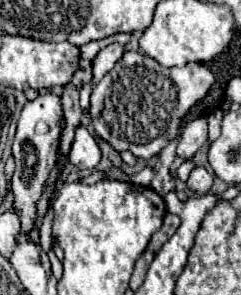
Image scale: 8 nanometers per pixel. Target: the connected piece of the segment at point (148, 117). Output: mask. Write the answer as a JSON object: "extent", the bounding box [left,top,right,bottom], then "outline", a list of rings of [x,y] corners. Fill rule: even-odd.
{"extent":[89,50,215,160],"outline":[[[127,50],[121,56],[121,60],[115,64],[115,68],[111,72],[107,72],[107,76],[95,86],[95,90],[91,94],[89,112],[93,118],[95,132],[103,140],[107,140],[115,150],[119,150],[119,152],[129,150],[137,158],[151,160],[179,134],[183,116],[189,112],[189,108],[195,102],[199,102],[209,92],[213,82],[215,82],[213,72],[199,62],[191,62],[183,68],[163,68],[155,60],[151,60],[149,56]]]}

